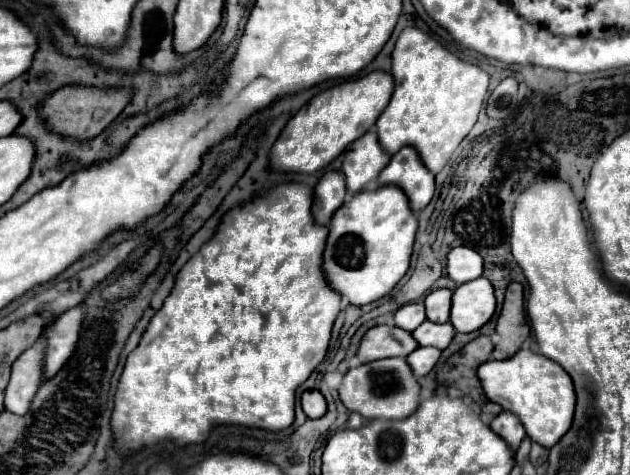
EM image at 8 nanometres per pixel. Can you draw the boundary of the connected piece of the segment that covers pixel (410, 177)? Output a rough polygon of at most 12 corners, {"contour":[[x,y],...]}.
{"contour":[[412,146],[380,172],[378,184],[400,186],[412,210],[434,196],[434,174]]}

